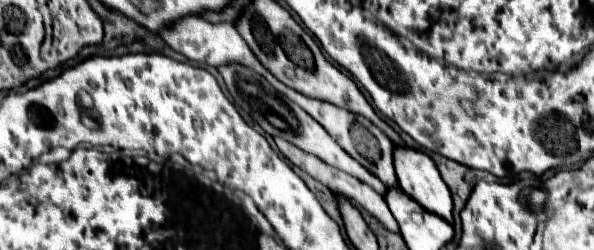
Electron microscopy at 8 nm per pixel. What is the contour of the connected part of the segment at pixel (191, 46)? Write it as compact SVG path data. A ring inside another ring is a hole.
M185 16L185 20L179 20L179 24L173 24L173 28L165 28L165 32L161 32L161 38L175 52L187 56L193 62L207 62L209 66L221 66L221 64L237 62L237 64L243 64L243 66L255 70L257 74L265 76L271 84L277 84L275 76L257 60L257 56L247 48L247 42L241 38L237 28L233 24L229 24L229 22L211 24L201 16Z

